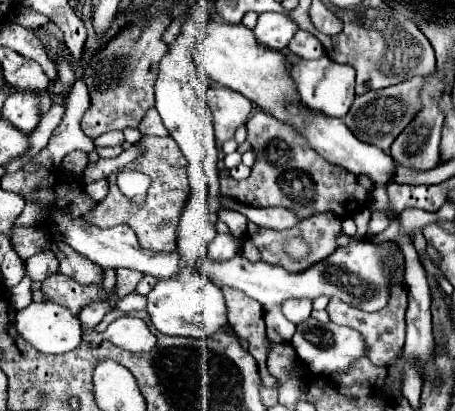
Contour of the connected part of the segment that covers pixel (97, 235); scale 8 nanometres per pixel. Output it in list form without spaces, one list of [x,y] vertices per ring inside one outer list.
[[[56,214],[52,218],[54,222],[54,238],[60,242],[66,242],[68,246],[72,246],[76,252],[80,252],[82,256],[86,256],[88,260],[92,260],[94,264],[102,266],[102,268],[132,268],[132,270],[140,270],[144,274],[150,274],[158,280],[168,280],[174,278],[180,270],[180,252],[152,252],[152,250],[144,250],[138,240],[134,230],[128,224],[120,224],[114,228],[98,228],[92,226],[88,222],[84,222],[82,218],[72,220],[70,216],[64,214]]]

